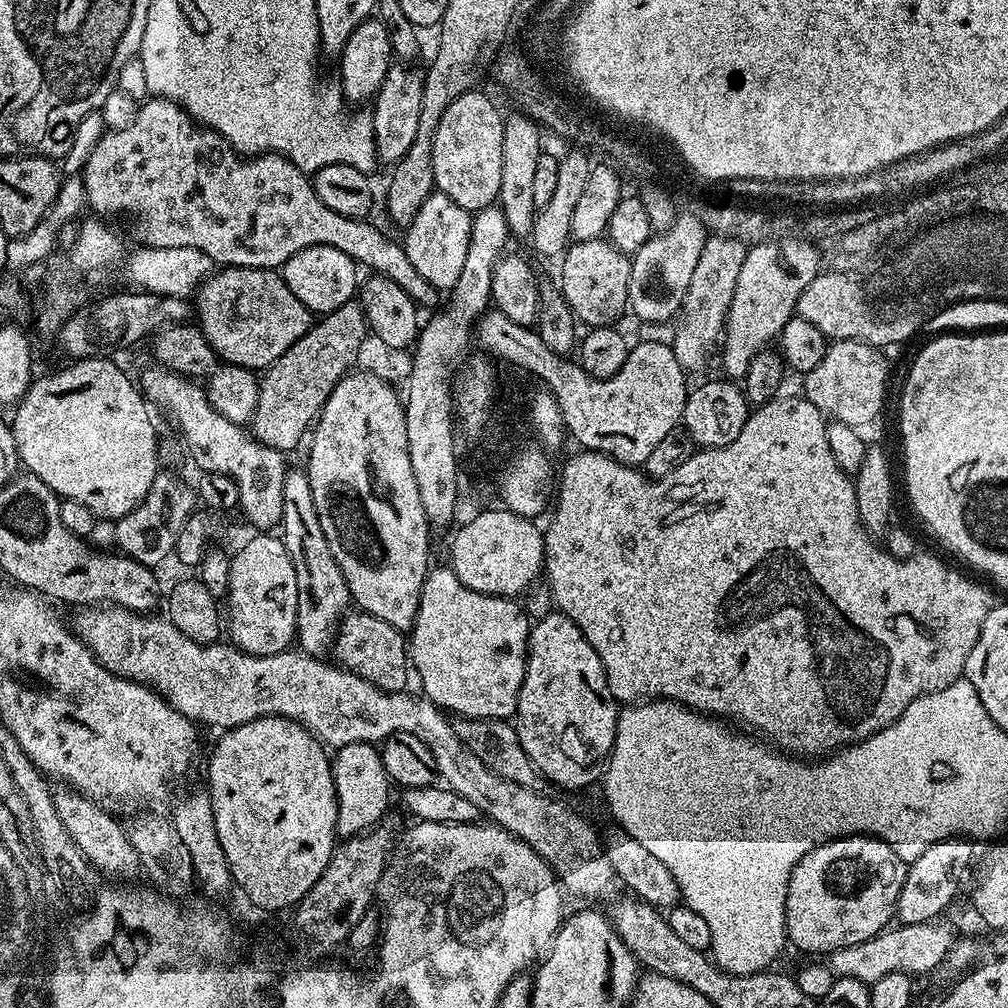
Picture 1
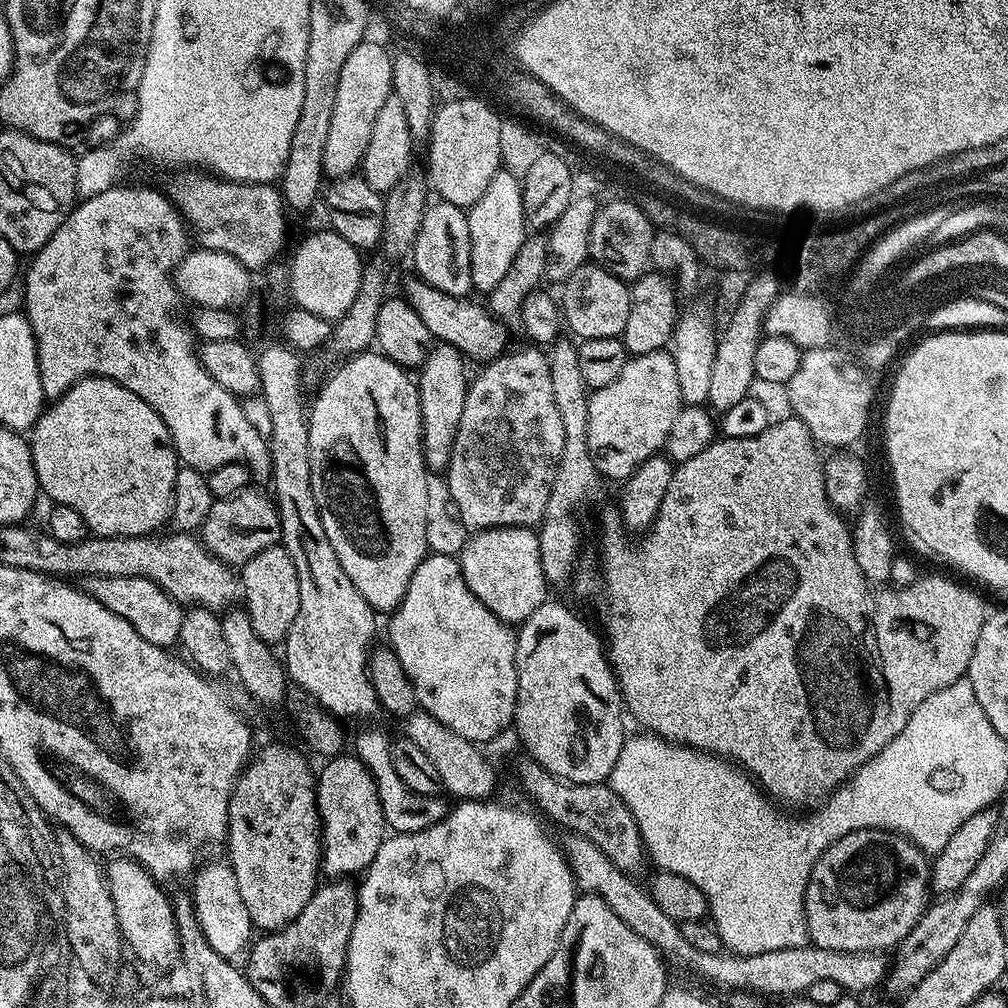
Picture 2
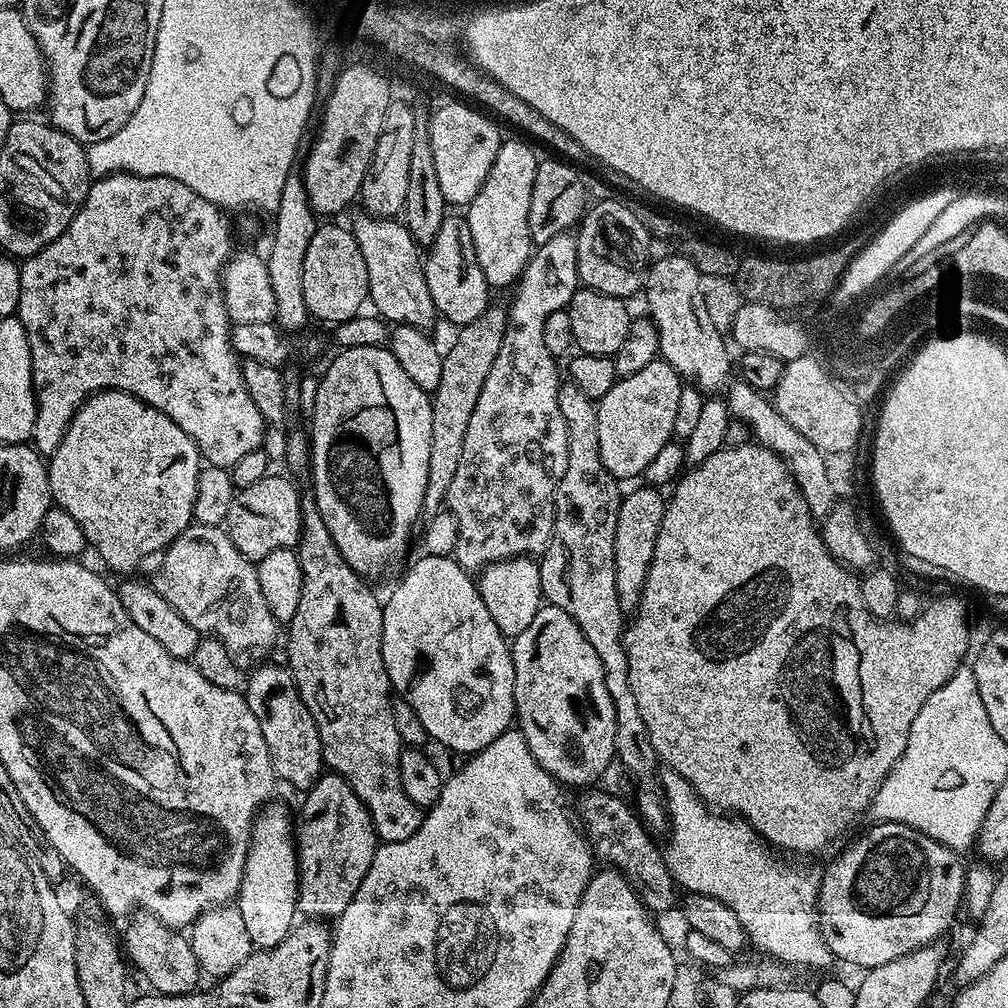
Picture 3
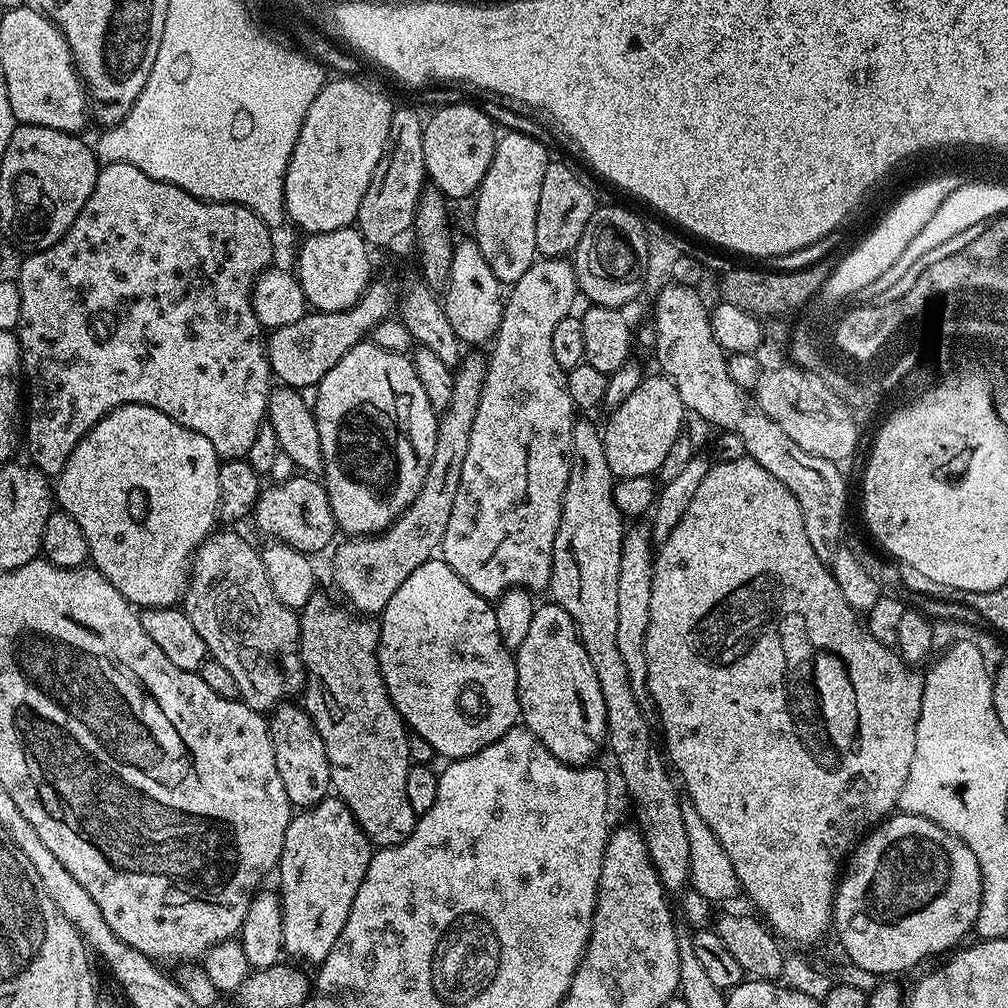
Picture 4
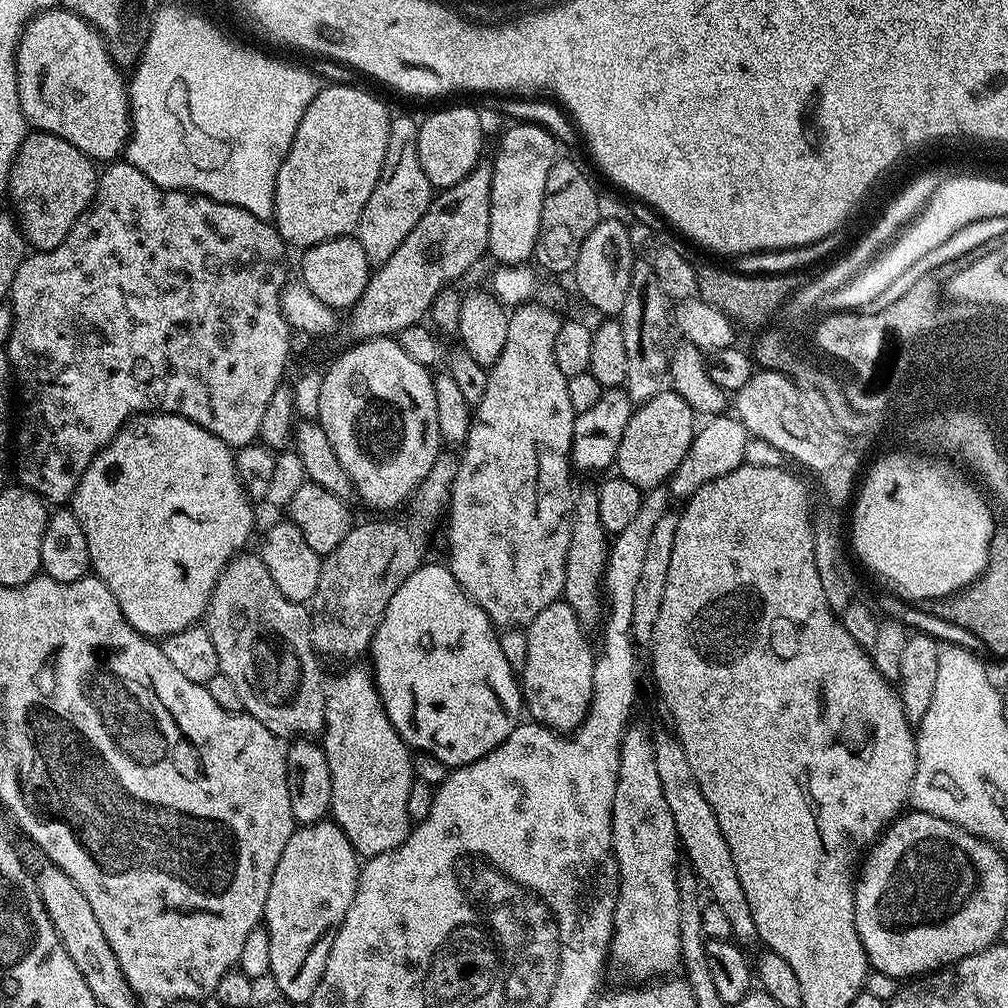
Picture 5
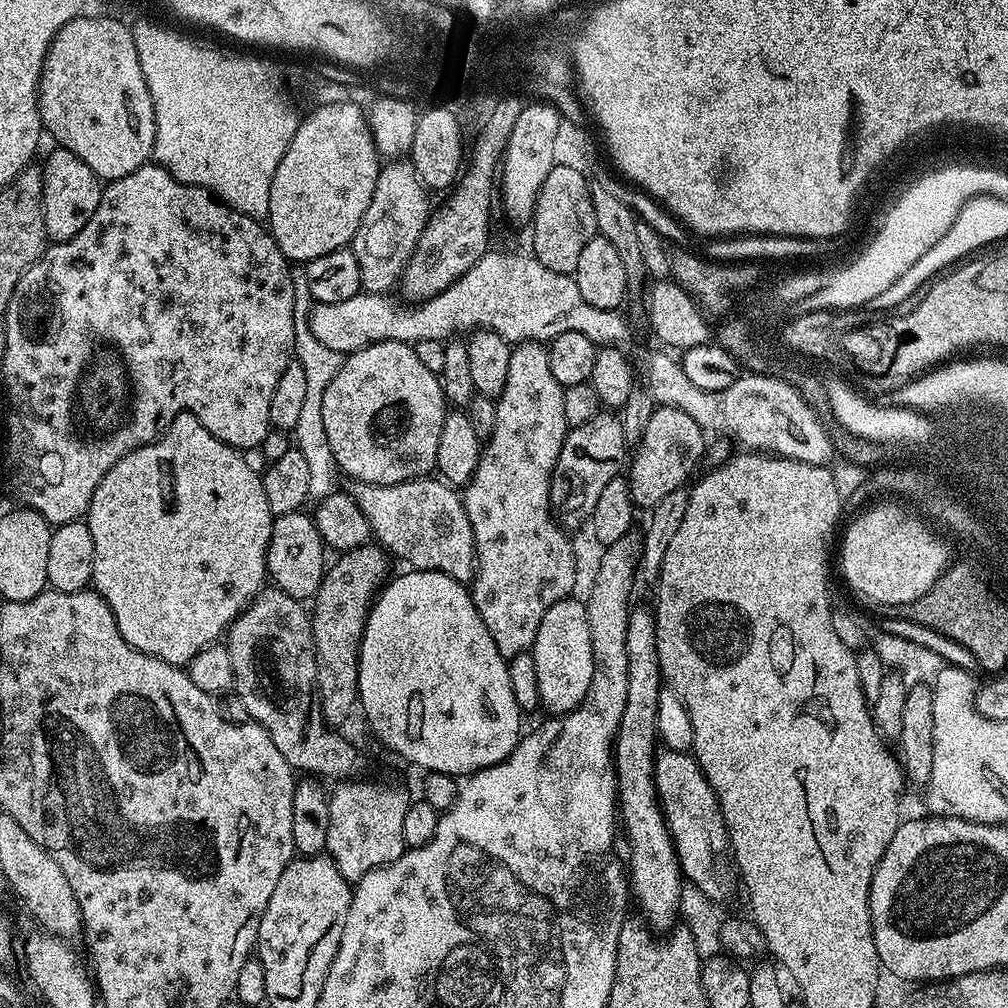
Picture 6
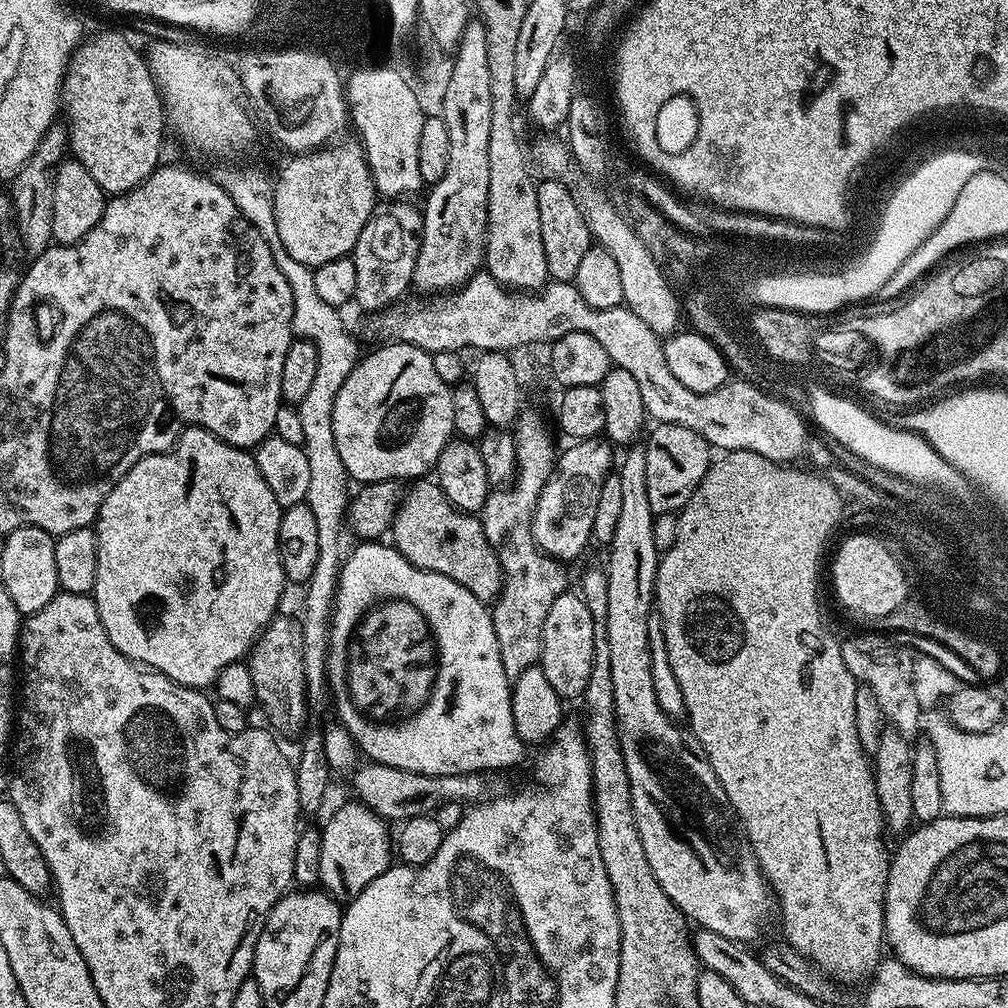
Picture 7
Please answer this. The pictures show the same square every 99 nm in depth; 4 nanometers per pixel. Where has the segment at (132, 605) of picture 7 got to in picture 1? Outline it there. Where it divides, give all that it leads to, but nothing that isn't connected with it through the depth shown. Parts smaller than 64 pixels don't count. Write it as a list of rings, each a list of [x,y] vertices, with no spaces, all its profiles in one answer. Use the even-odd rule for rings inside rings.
[[[112,358],[77,360],[69,365],[41,380],[40,377],[33,379],[28,393],[15,405],[10,427],[16,454],[19,463],[42,478],[57,496],[82,502],[82,506],[88,507],[101,521],[115,522],[144,501],[156,473],[162,468],[156,453],[156,428],[148,413],[150,404],[133,377],[131,380]]]

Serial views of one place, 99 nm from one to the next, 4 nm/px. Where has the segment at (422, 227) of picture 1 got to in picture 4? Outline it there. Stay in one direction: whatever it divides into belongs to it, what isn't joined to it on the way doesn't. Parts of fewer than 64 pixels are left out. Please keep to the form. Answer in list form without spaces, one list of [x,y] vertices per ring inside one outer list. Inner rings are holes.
[[[468,238],[453,247],[449,284],[442,293],[442,303],[446,318],[450,318],[450,326],[454,326],[454,334],[458,334],[461,345],[487,345],[495,337],[500,329],[506,299],[505,293],[500,293],[500,288],[501,280],[494,270],[490,270],[486,258],[482,258],[482,250],[478,250],[475,239]]]

